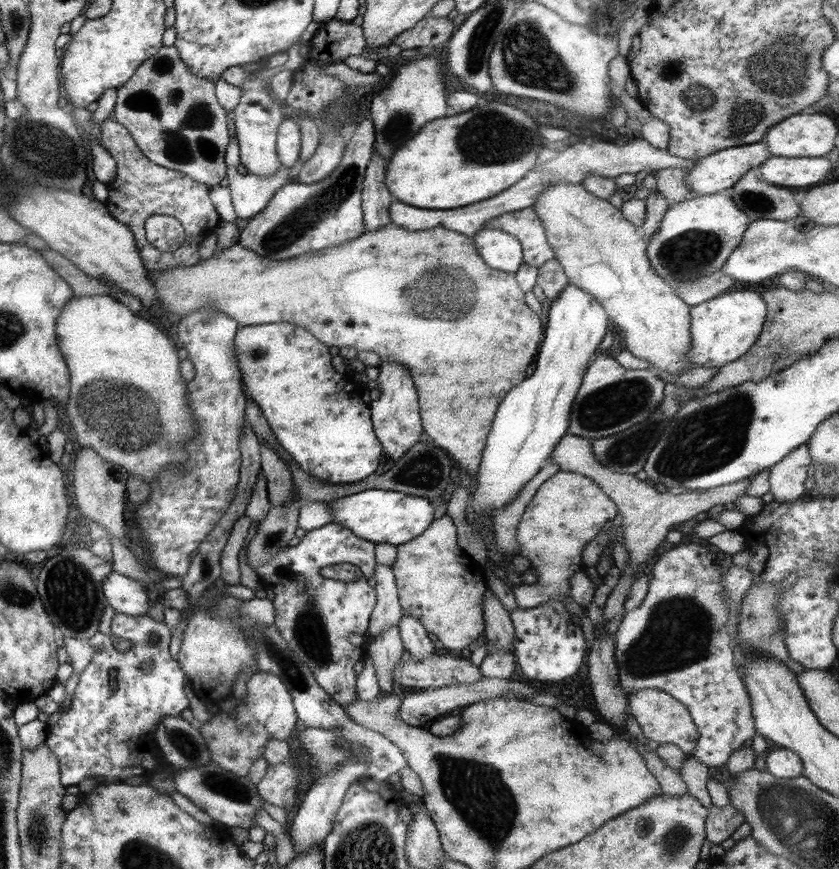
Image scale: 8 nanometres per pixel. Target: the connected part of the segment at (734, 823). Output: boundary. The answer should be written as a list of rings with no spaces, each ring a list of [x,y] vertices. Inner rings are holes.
[[[728,804],[720,808],[713,805],[705,822],[705,837],[711,844],[720,846],[724,840],[732,837],[744,822],[744,815],[736,810],[735,806]]]

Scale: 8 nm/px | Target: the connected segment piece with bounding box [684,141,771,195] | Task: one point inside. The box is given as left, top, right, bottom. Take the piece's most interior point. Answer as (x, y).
(714, 172)

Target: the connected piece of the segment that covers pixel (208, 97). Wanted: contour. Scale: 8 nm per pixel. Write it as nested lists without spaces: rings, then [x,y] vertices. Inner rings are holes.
[[[175,45],[163,46],[146,59],[116,92],[112,118],[129,130],[150,162],[179,170],[208,187],[227,178],[224,157],[230,136],[226,110],[218,103],[213,83],[192,75]]]

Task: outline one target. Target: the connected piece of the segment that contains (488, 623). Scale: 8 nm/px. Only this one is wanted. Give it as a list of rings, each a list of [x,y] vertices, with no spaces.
[[[486,590],[484,594],[484,634],[490,644],[499,649],[513,650],[514,626],[511,622],[510,613],[498,601],[492,590]]]

